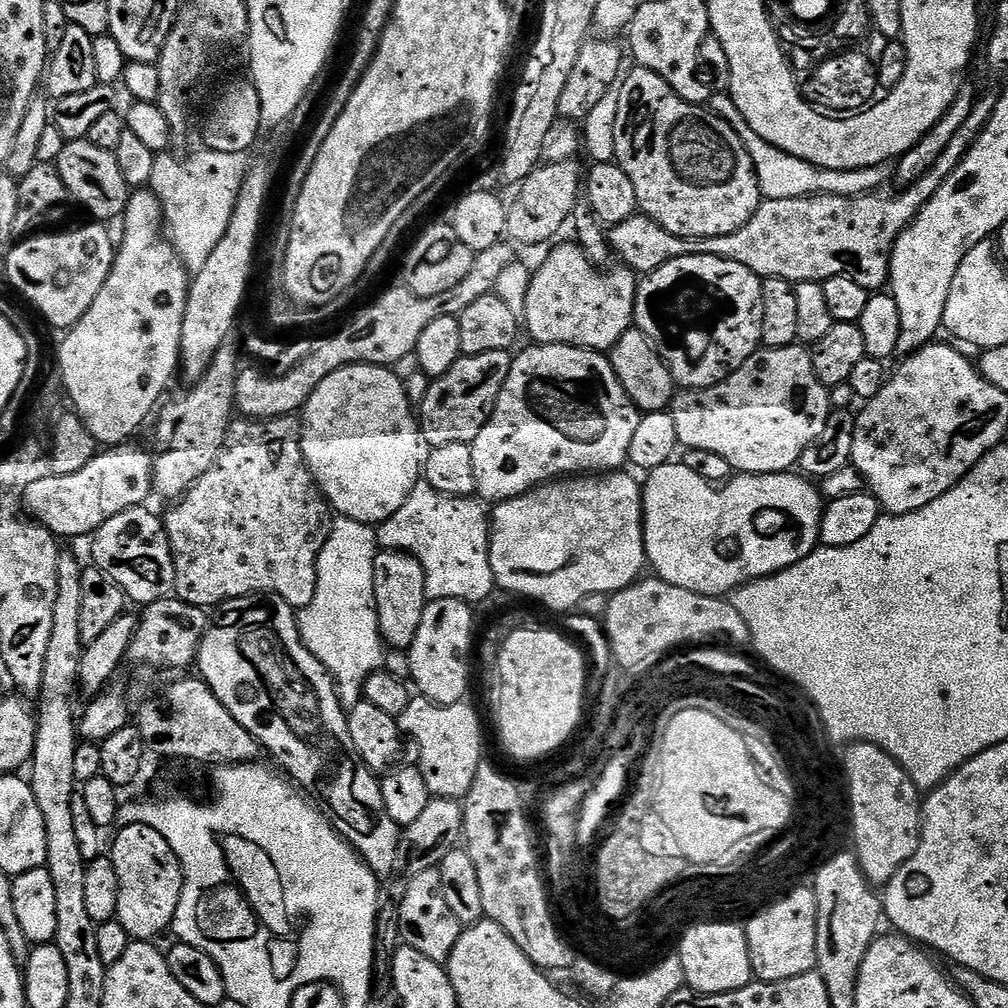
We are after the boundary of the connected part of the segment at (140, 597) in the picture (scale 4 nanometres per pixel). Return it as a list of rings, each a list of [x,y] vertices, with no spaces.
[[[141,506],[122,510],[122,514],[114,514],[114,518],[103,524],[90,540],[91,563],[106,574],[110,574],[110,578],[114,578],[118,586],[122,586],[125,597],[131,603],[133,600],[134,603],[140,604],[139,606],[167,600],[176,590],[174,558],[164,522],[150,509],[151,507]]]

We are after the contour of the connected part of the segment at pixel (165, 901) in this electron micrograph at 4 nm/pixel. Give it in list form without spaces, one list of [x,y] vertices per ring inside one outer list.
[[[125,823],[123,827],[116,841],[110,844],[110,859],[114,862],[114,870],[118,870],[116,919],[133,941],[152,942],[157,939],[155,936],[171,929],[182,898],[184,872],[174,850],[170,850],[170,842],[166,842],[158,830],[145,824]]]

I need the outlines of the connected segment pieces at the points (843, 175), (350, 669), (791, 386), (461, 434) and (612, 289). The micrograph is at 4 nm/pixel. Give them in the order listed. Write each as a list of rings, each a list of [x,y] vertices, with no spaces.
[[[713,95],[710,107],[742,138],[742,142],[752,159],[760,194],[764,200],[802,198],[803,196],[866,196],[875,193],[879,189],[876,187],[886,183],[888,176],[890,180],[893,175],[894,168],[891,163],[859,168],[858,170],[846,170],[845,172],[819,168],[802,158],[794,158],[794,154],[786,154],[782,150],[778,150],[778,146],[766,142],[766,138],[758,138],[758,134],[754,134],[754,130],[750,130],[746,118],[742,118],[742,110],[738,110],[738,106],[732,100],[731,95]]]
[[[339,517],[318,554],[314,598],[310,598],[310,606],[298,612],[302,642],[332,675],[340,704],[345,710],[358,706],[366,678],[384,666],[386,645],[380,636],[374,602],[374,558],[377,551],[373,525]]]
[[[799,343],[781,348],[761,347],[722,382],[709,388],[677,391],[670,405],[678,438],[685,449],[721,455],[740,474],[770,474],[795,469],[802,458],[802,450],[822,434],[826,418],[833,410],[829,389],[814,374],[811,351]]]
[[[490,350],[490,354],[474,354],[473,356],[461,355],[460,360],[454,362],[450,370],[446,370],[446,374],[435,377],[428,385],[426,398],[418,405],[418,423],[423,443],[429,449],[450,446],[450,442],[472,445],[474,438],[478,438],[478,433],[482,431],[482,426],[486,426],[498,402],[498,394],[502,394],[502,386],[510,374],[513,359],[513,353],[509,350]]]
[[[557,243],[528,284],[522,320],[538,344],[569,344],[607,353],[633,327],[636,315],[637,273],[627,266],[608,272],[594,267],[579,244]]]

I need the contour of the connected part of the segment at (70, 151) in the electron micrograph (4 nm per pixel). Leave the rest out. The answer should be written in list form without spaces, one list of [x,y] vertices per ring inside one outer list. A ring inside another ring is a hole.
[[[88,139],[70,140],[65,143],[62,154],[58,154],[55,162],[62,184],[66,186],[69,197],[77,200],[91,219],[96,222],[119,221],[124,215],[124,207],[130,195],[126,178],[122,178],[122,170],[118,167],[115,152],[102,150],[102,146],[94,146]]]

